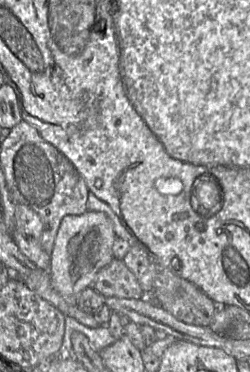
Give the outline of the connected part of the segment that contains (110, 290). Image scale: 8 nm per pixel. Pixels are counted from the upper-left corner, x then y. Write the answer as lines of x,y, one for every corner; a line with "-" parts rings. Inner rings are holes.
114,258
95,277
93,288
104,297
141,299
143,290
123,260

